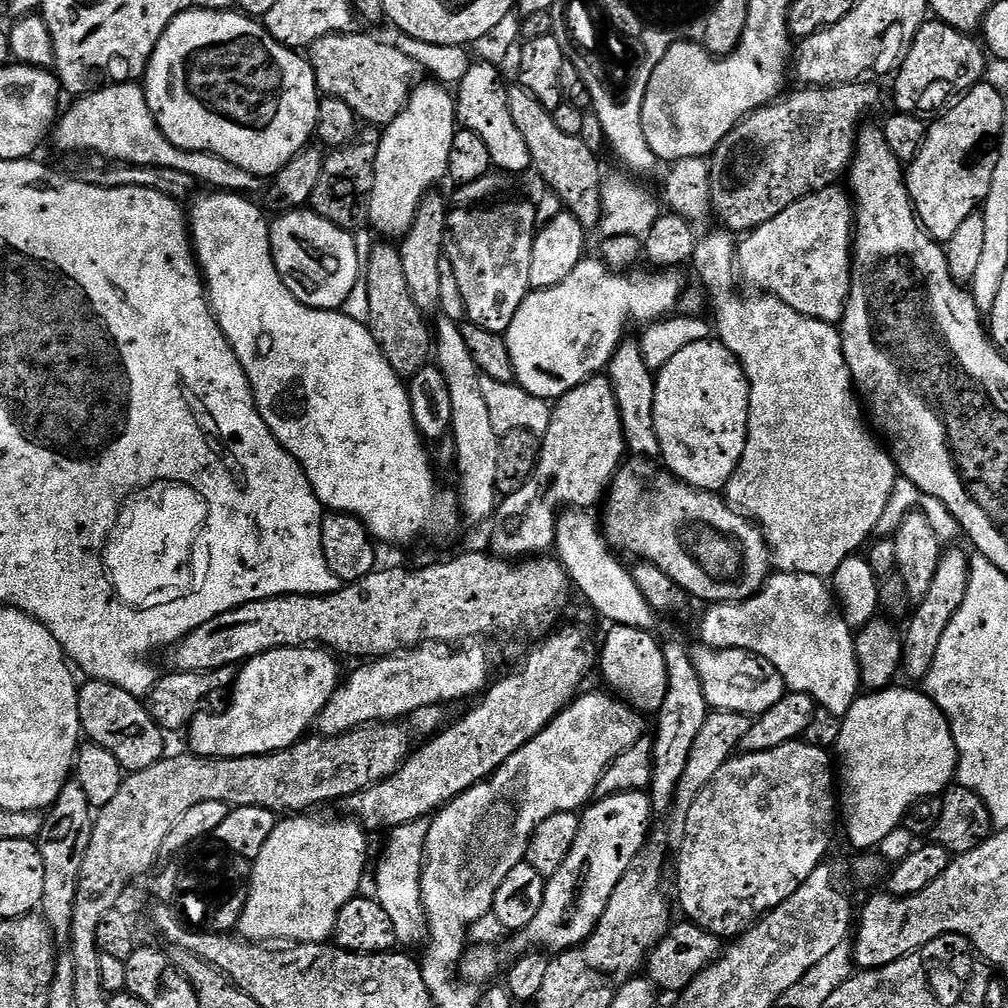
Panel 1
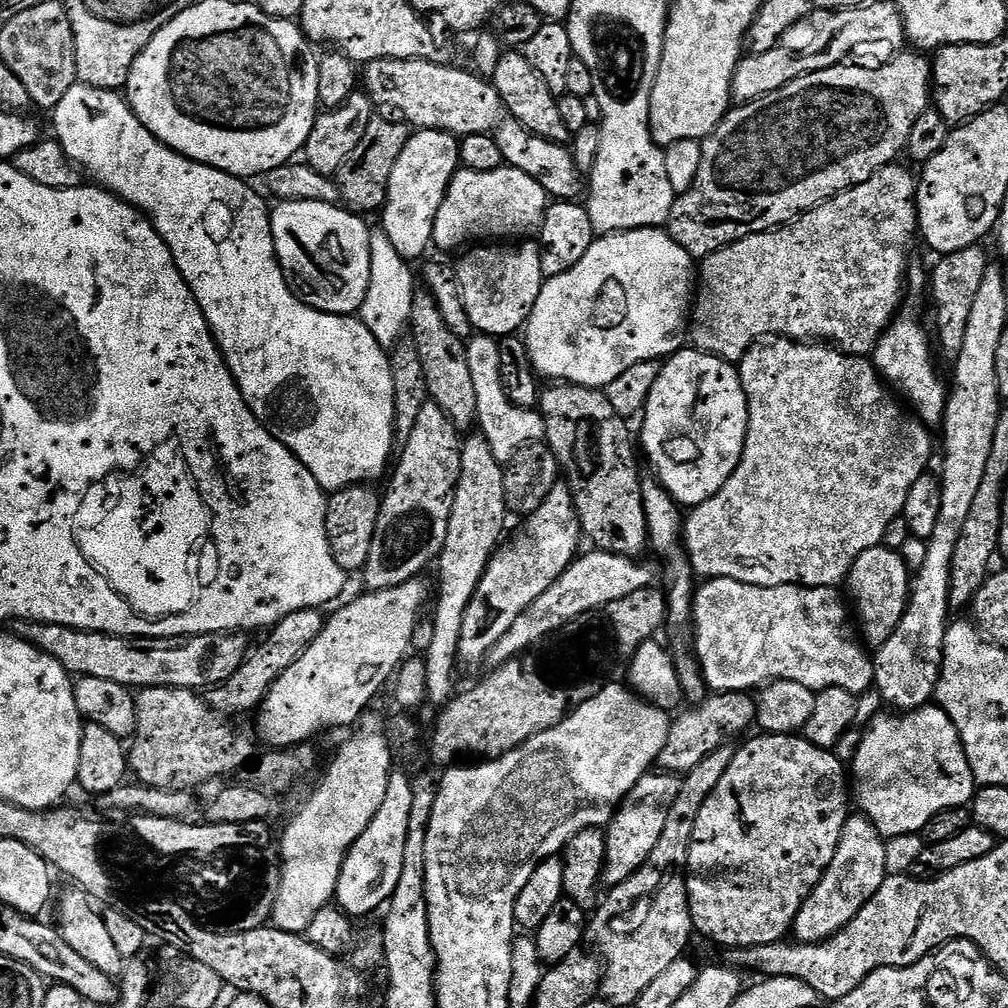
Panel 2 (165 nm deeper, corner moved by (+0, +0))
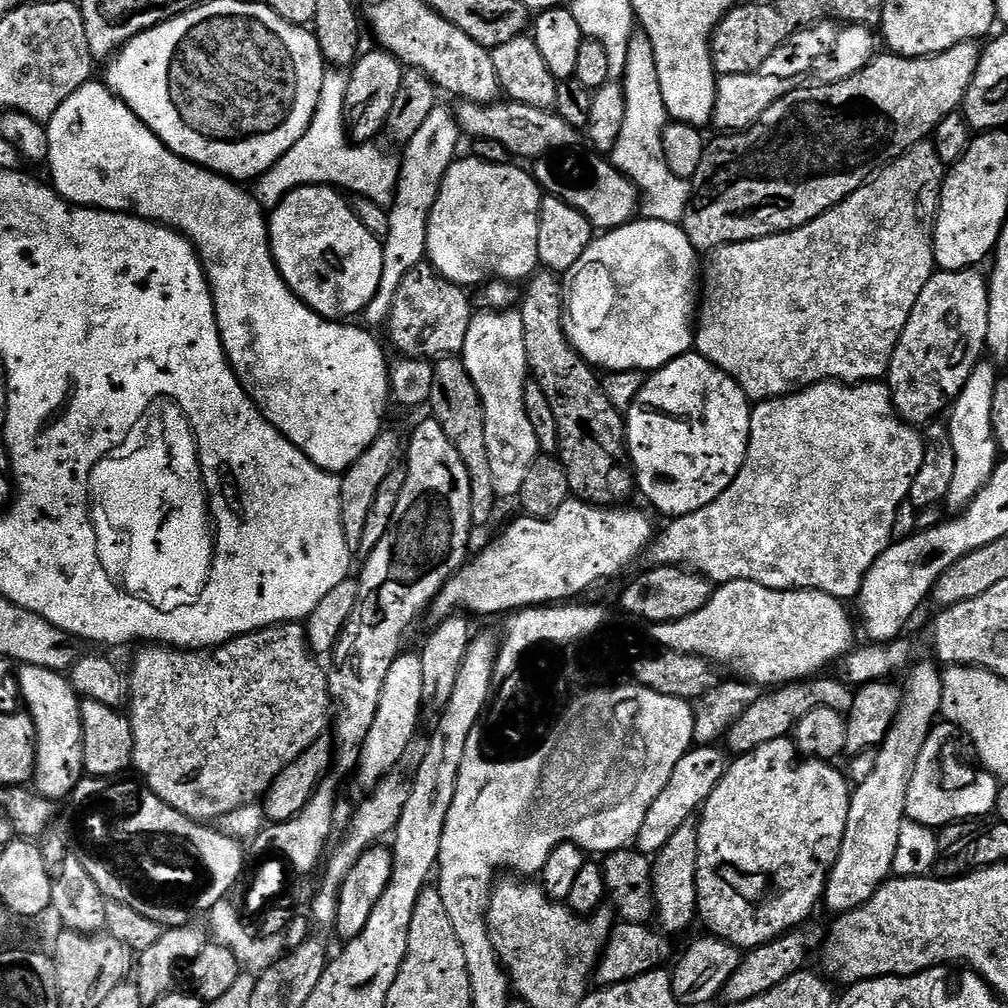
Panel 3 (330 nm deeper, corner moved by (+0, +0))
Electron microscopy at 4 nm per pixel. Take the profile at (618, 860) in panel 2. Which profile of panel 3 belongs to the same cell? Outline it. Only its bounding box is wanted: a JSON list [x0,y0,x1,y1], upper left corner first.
[634,746,726,857]

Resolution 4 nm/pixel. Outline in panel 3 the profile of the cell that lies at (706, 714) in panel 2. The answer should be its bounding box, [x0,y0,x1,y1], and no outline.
[726,677,855,756]

